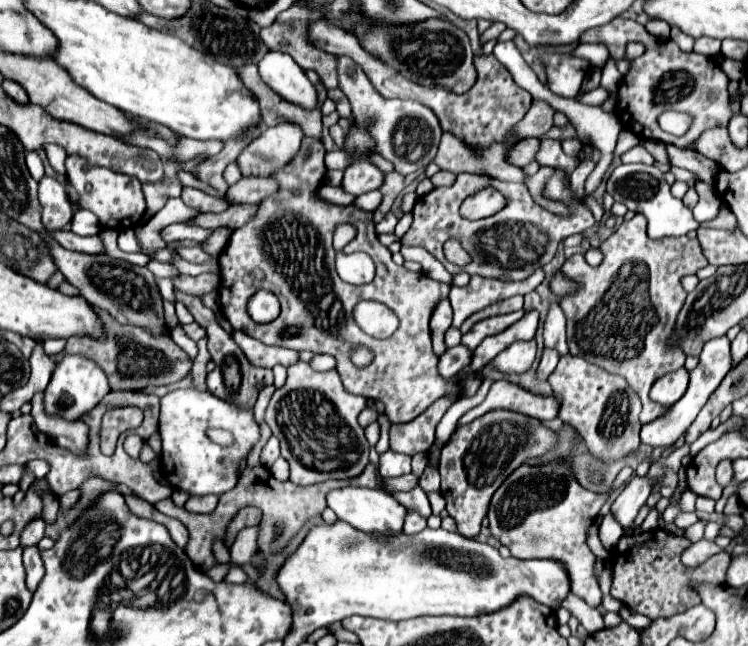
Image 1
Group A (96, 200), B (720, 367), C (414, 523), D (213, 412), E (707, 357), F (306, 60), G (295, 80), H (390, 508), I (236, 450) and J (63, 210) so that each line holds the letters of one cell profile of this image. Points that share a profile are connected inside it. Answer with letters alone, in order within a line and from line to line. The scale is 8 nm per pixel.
A
B E
C
D I
F
G
H
J

